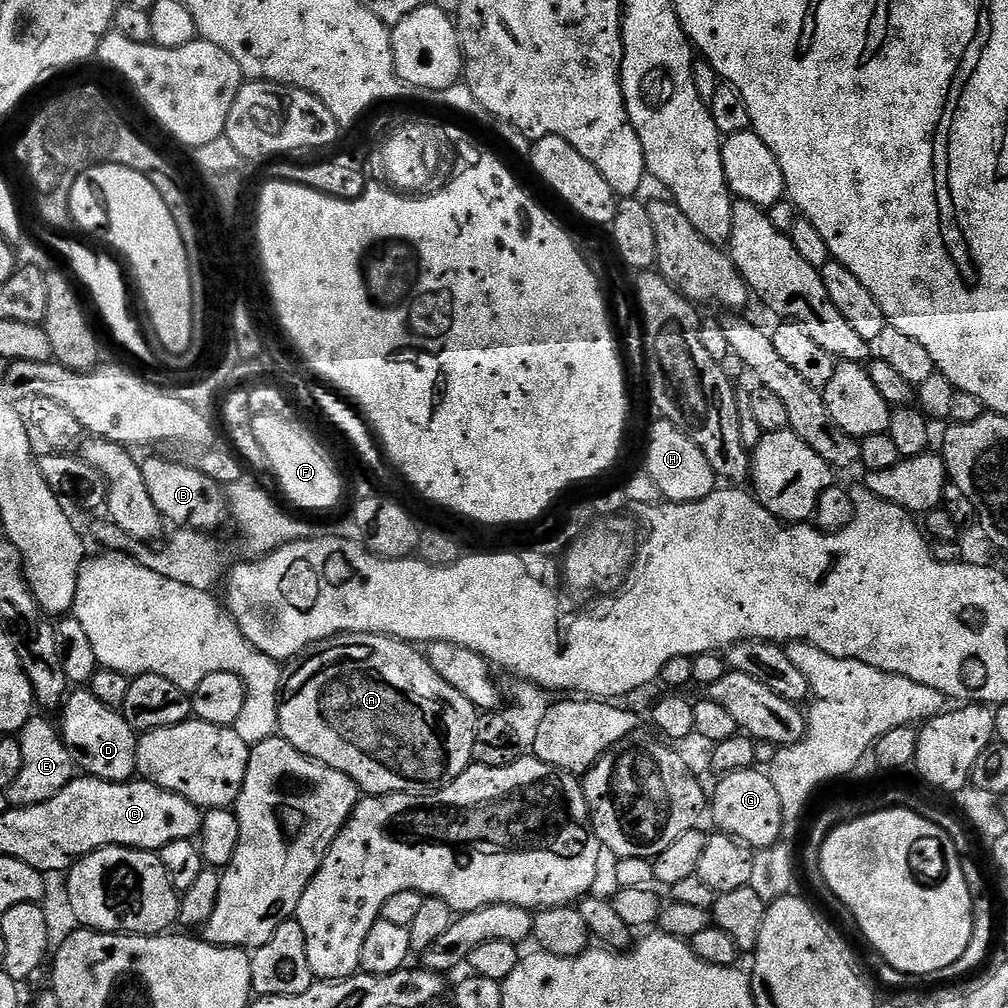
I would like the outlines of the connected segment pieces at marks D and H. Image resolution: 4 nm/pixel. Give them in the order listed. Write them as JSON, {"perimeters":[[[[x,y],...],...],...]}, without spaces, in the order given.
{"perimeters":[[[[76,690],[65,699],[60,714],[60,737],[64,739],[64,745],[70,750],[81,773],[97,776],[99,780],[112,780],[115,784],[131,781],[137,775],[138,733],[128,725],[126,718],[117,709],[102,706],[102,702],[98,702],[90,690]]],[[[663,418],[657,421],[648,432],[646,473],[657,483],[663,499],[674,504],[685,504],[698,502],[715,492],[718,487],[718,477],[710,462],[706,462],[706,454],[702,454],[702,450],[698,450],[694,441],[670,421]]]]}

